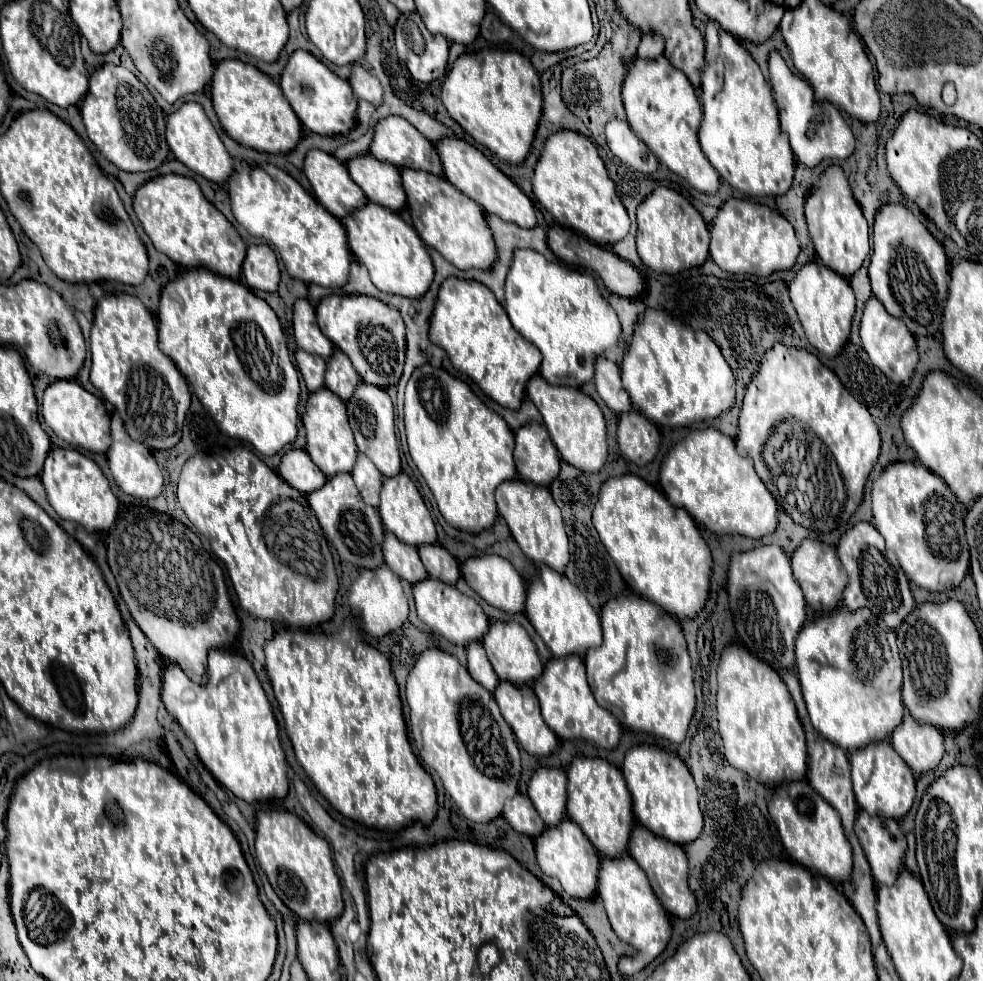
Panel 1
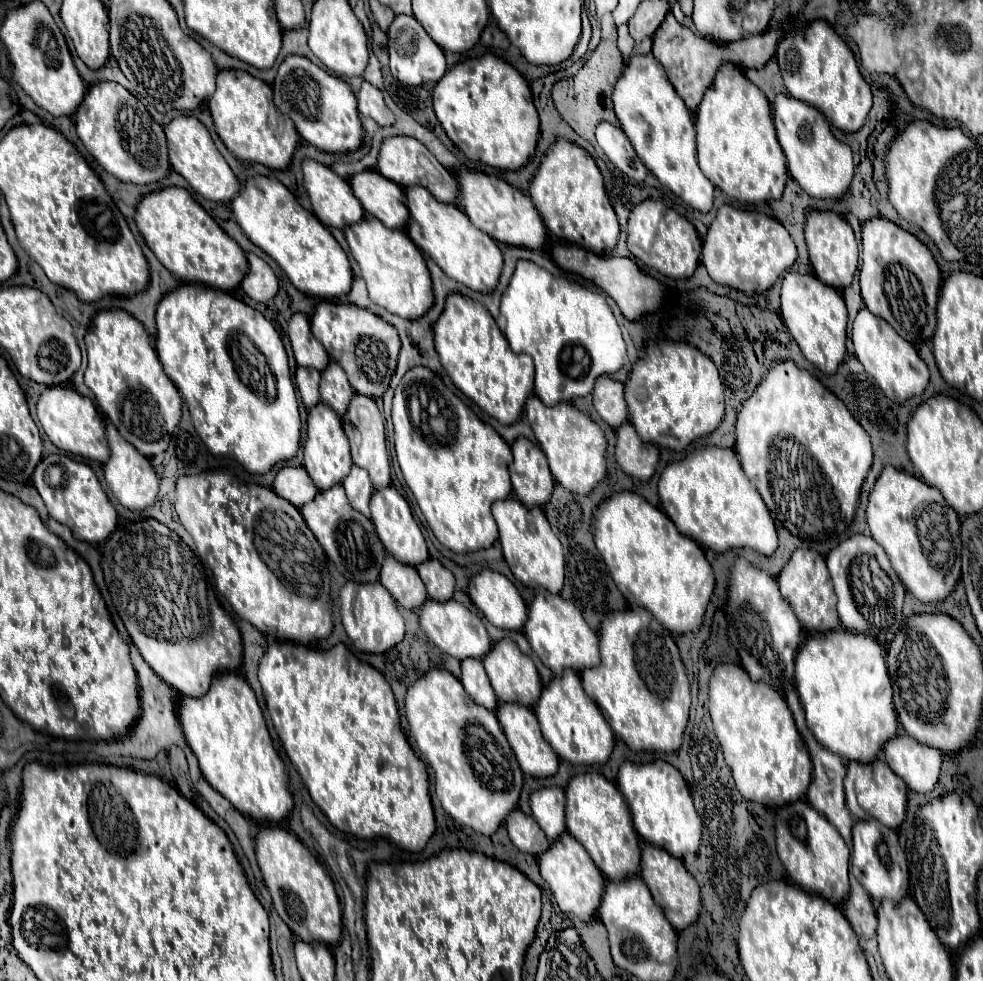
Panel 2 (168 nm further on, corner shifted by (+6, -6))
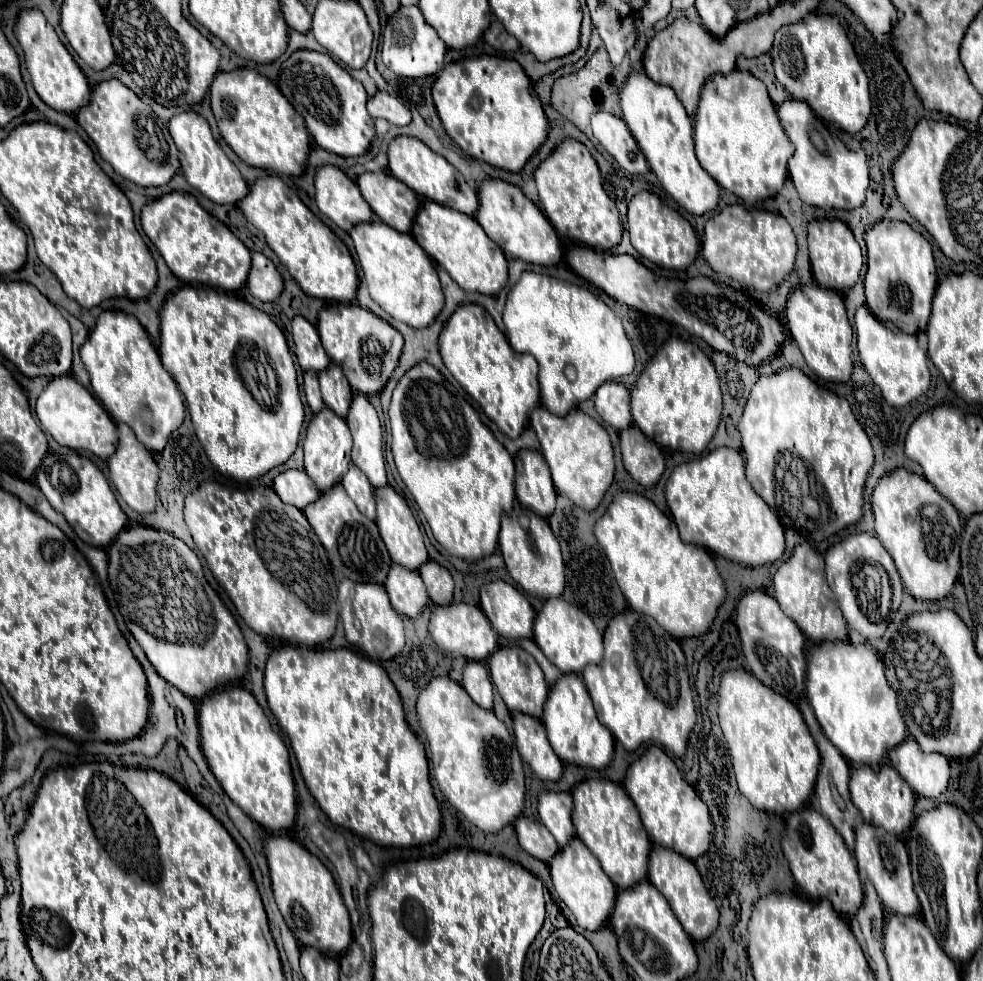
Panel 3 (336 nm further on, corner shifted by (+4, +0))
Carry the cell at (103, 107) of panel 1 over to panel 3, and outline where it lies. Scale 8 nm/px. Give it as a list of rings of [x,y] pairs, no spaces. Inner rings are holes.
[[[104,81],[94,87],[90,103],[76,115],[78,125],[98,147],[98,153],[124,179],[140,187],[166,185],[178,171],[178,151],[166,123],[134,91],[120,81]]]

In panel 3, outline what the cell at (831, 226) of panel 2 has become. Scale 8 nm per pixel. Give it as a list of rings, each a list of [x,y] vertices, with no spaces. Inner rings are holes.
[[[838,219],[812,221],[808,225],[808,249],[810,249],[814,281],[818,285],[822,285],[822,289],[844,291],[844,289],[850,289],[856,285],[864,257],[862,257],[860,245],[856,243],[856,239],[846,223],[842,223]]]

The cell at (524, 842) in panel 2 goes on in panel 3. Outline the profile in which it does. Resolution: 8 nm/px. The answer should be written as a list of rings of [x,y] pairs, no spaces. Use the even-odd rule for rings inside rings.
[[[522,815],[516,819],[514,827],[516,827],[518,843],[528,855],[548,863],[560,851],[558,843],[554,841],[554,837],[550,837],[550,831],[542,823],[530,821],[528,817]]]

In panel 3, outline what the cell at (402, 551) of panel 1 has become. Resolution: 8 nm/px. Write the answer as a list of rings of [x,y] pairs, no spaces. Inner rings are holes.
[[[396,563],[390,565],[384,589],[390,597],[392,609],[410,619],[418,617],[426,603],[430,601],[422,577],[416,571],[408,571]]]

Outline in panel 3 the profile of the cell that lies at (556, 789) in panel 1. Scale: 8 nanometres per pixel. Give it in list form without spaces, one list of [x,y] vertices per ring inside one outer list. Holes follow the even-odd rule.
[[[544,791],[538,797],[540,821],[554,835],[556,843],[560,845],[560,849],[566,847],[568,841],[574,837],[572,809],[574,809],[574,803],[572,803],[572,795],[570,793]]]

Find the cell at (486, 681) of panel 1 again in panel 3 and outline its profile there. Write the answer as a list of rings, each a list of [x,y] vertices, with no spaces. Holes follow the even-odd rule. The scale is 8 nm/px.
[[[468,661],[464,667],[462,687],[482,709],[492,709],[492,683],[488,671],[478,661]]]

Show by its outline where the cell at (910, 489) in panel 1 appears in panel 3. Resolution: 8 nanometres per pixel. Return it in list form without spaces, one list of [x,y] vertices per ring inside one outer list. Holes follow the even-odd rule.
[[[896,469],[872,493],[876,537],[882,541],[914,599],[940,601],[950,595],[960,573],[962,523],[956,509],[924,477]]]

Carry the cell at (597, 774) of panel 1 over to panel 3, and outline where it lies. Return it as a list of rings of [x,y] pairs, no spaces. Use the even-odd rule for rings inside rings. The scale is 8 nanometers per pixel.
[[[586,779],[572,789],[572,797],[576,835],[594,853],[612,883],[618,889],[630,889],[644,881],[650,855],[650,837],[624,787],[614,785],[612,781]]]

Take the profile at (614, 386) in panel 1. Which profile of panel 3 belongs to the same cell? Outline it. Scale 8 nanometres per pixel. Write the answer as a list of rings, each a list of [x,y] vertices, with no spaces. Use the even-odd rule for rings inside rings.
[[[608,381],[598,387],[594,393],[594,407],[598,415],[614,429],[622,431],[632,425],[630,415],[630,391],[614,381]]]

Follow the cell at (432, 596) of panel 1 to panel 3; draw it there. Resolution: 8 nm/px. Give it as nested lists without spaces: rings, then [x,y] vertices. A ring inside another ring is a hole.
[[[452,603],[452,605],[444,605],[444,607],[434,607],[428,629],[430,629],[434,643],[442,651],[456,653],[456,655],[462,655],[466,659],[484,661],[490,657],[490,653],[494,653],[498,649],[498,639],[496,639],[496,633],[492,629],[490,621],[484,617],[482,609],[478,609],[474,605]]]

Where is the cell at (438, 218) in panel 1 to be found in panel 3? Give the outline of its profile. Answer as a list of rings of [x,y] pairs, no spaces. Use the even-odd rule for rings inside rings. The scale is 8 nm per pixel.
[[[424,201],[418,217],[414,219],[412,225],[412,235],[418,241],[418,245],[436,261],[442,265],[442,269],[446,269],[450,273],[450,277],[466,291],[478,291],[482,295],[498,295],[500,289],[504,287],[506,279],[508,279],[508,261],[504,257],[504,251],[484,233],[484,229],[478,225],[476,219],[466,217],[454,209],[446,209],[444,205],[438,205],[434,201]]]

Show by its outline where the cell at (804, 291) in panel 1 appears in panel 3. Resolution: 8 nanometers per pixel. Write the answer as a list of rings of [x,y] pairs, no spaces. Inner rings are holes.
[[[806,285],[806,287],[796,287],[786,303],[786,327],[790,329],[790,337],[796,341],[798,349],[802,351],[808,367],[824,381],[834,381],[834,383],[848,383],[850,381],[850,375],[852,375],[852,369],[854,369],[854,363],[852,363],[852,347],[850,347],[850,341],[852,341],[852,329],[850,329],[850,323],[848,323],[848,317],[846,317],[846,307],[844,307],[844,301],[838,293],[834,291],[826,291],[818,285]]]

